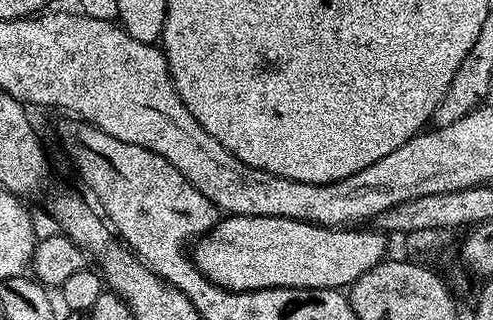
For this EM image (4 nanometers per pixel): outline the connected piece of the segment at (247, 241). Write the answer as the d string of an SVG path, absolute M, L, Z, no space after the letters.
M229 215L218 220L217 226L197 239L193 249L193 258L201 273L209 281L225 289L235 290L237 293L260 289L344 290L353 285L355 279L359 279L359 275L371 271L371 267L386 260L385 241L387 241L386 234L373 227L330 227L286 217Z

